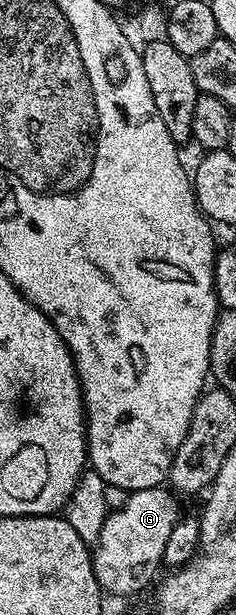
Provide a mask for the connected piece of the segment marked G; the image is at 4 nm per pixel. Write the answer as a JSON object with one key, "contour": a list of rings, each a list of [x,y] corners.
{"contour":[[[169,488],[135,489],[127,497],[130,498],[115,513],[114,510],[107,512],[106,522],[100,531],[100,539],[92,547],[96,579],[103,594],[115,593],[118,597],[130,597],[133,593],[148,588],[150,584],[151,586],[155,584],[154,576],[157,575],[158,569],[163,568],[162,556],[164,546],[168,544],[168,535],[172,535],[172,527],[176,527],[180,518],[179,498]]]}

